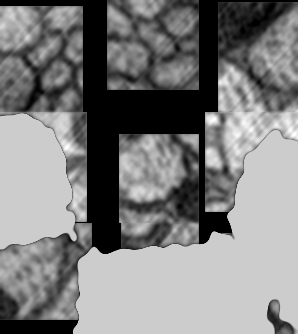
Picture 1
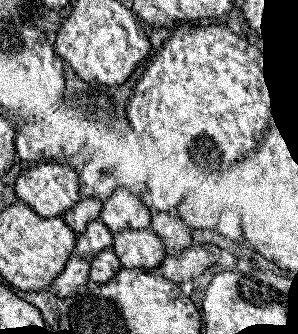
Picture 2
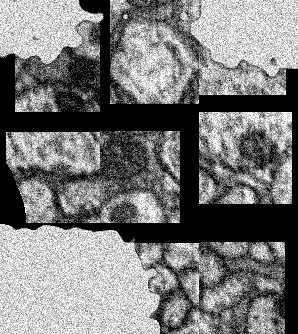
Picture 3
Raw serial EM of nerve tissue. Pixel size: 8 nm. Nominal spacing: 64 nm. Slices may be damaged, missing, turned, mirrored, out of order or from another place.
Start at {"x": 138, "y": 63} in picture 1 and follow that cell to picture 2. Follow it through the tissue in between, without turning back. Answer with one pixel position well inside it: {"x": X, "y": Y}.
{"x": 138, "y": 250}

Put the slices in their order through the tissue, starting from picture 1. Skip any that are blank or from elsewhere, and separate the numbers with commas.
1, 2, 3

